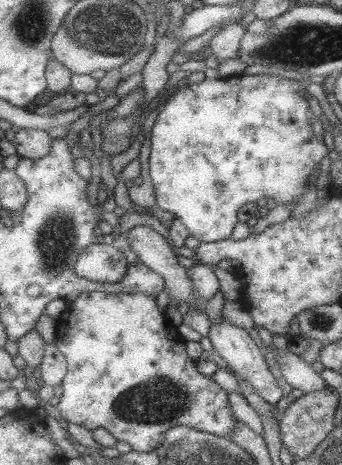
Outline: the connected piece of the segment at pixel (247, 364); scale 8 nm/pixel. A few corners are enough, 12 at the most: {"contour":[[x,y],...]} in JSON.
{"contour":[[227,318],[208,337],[233,374],[265,402],[283,398],[275,376],[244,328]]}

